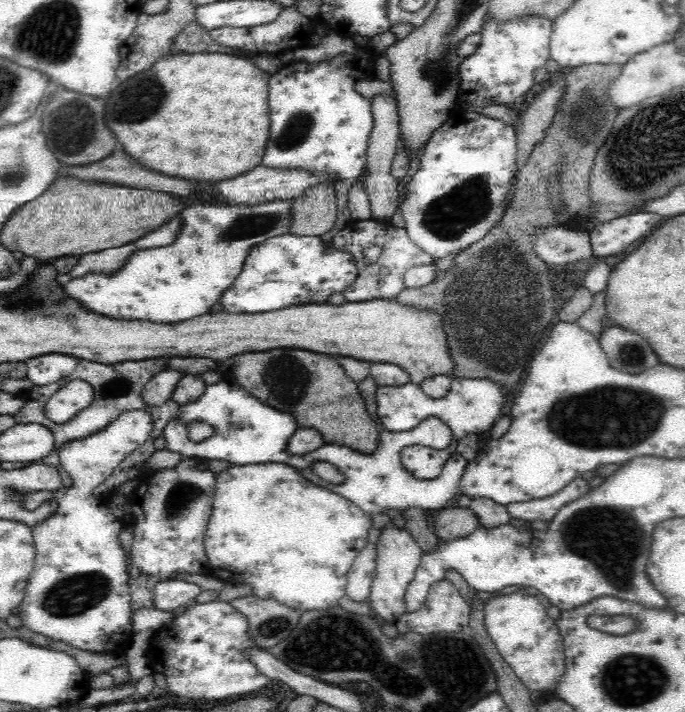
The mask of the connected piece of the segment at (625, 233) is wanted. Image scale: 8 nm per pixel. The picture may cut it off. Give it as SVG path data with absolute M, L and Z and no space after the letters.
M636 212L630 216L614 218L602 222L594 230L590 230L590 244L594 256L614 256L622 252L626 246L648 234L664 216L652 212Z

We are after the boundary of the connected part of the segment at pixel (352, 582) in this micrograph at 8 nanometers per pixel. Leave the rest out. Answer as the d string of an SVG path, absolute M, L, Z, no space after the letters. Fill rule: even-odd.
M366 542L366 546L360 550L360 554L354 558L352 568L348 572L348 586L346 586L346 596L356 602L356 604L364 604L370 602L370 594L372 594L372 572L376 572L378 566L378 548L370 542Z

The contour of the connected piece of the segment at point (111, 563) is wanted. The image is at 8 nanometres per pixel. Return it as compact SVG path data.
M132 410L94 436L62 444L60 464L72 476L72 486L22 496L20 506L32 512L48 500L56 500L58 504L52 516L32 528L36 562L24 600L16 612L28 630L52 640L62 640L82 652L126 656L134 632L134 614L128 584L132 578L126 566L126 552L118 538L124 522L100 508L92 492L112 476L114 468L120 466L130 452L148 440L152 428L154 420L146 410Z

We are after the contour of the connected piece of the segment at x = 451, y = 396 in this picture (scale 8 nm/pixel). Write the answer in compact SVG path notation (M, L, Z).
M456 378L452 382L452 388L448 390L448 394L444 398L436 398L436 400L428 398L424 394L424 390L420 388L420 384L414 384L414 382L408 382L406 386L400 386L400 388L380 386L376 392L376 406L378 406L376 412L378 412L378 422L382 428L386 428L390 432L410 432L428 418L440 418L452 430L452 442L444 450L432 450L432 448L414 444L400 452L406 472L410 472L418 480L438 478L446 460L456 452L456 446L462 438L478 436L482 432L492 430L494 424L502 418L504 402L506 402L504 390L498 384L492 384L490 380L484 380L484 378L476 378L476 380L472 380L472 378L458 380Z

